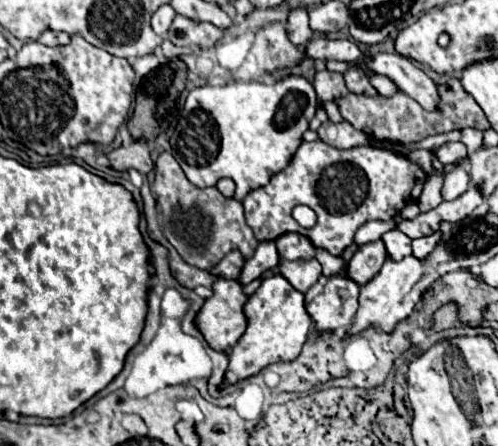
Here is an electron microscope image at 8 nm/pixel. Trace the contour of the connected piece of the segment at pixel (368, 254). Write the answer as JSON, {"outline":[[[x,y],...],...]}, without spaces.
{"outline":[[[383,240],[361,244],[353,254],[353,258],[349,260],[349,278],[357,280],[357,284],[369,282],[379,272],[385,258],[387,258],[387,250]]]}

